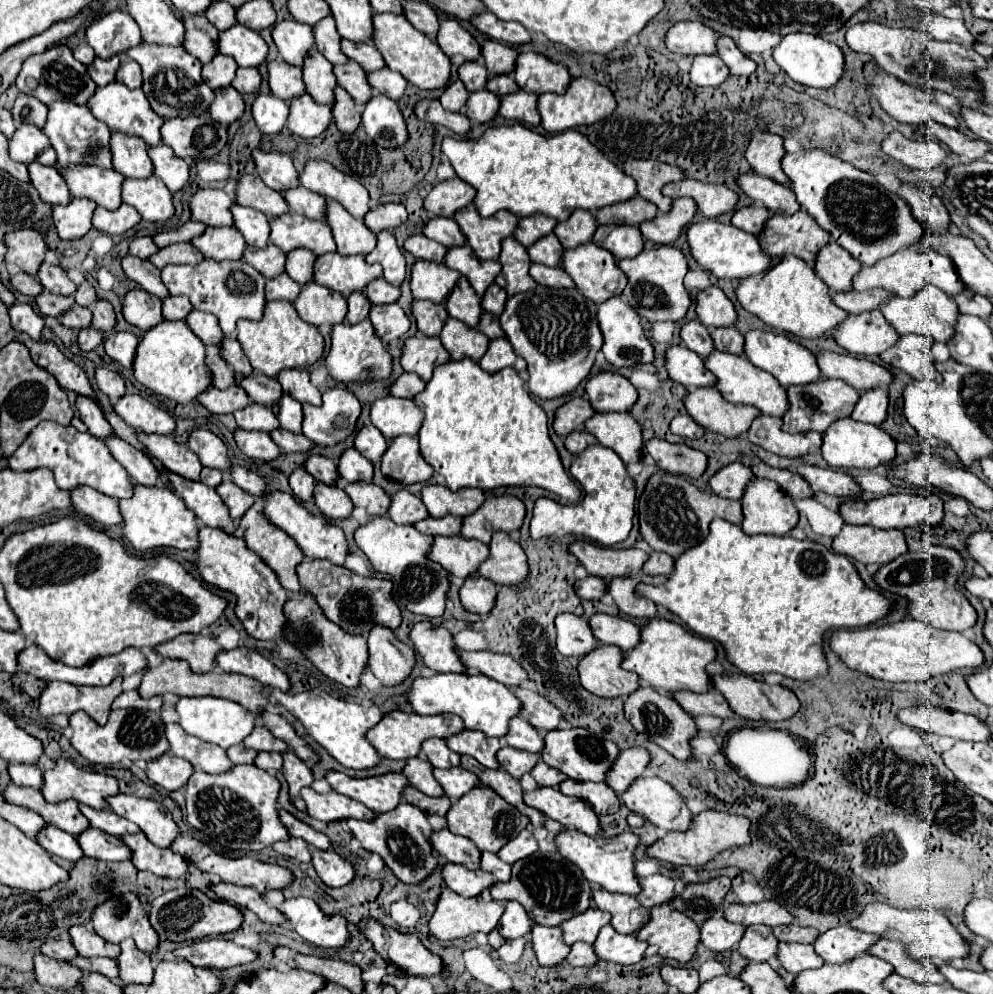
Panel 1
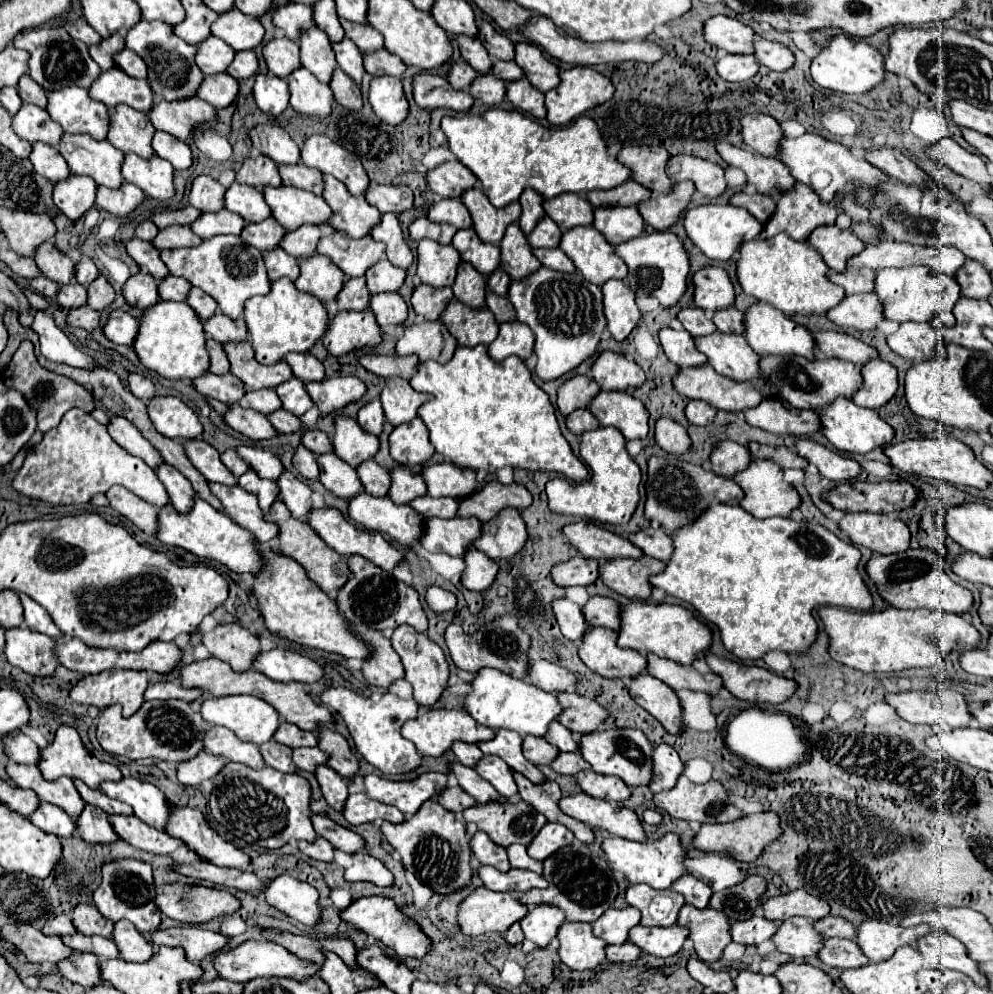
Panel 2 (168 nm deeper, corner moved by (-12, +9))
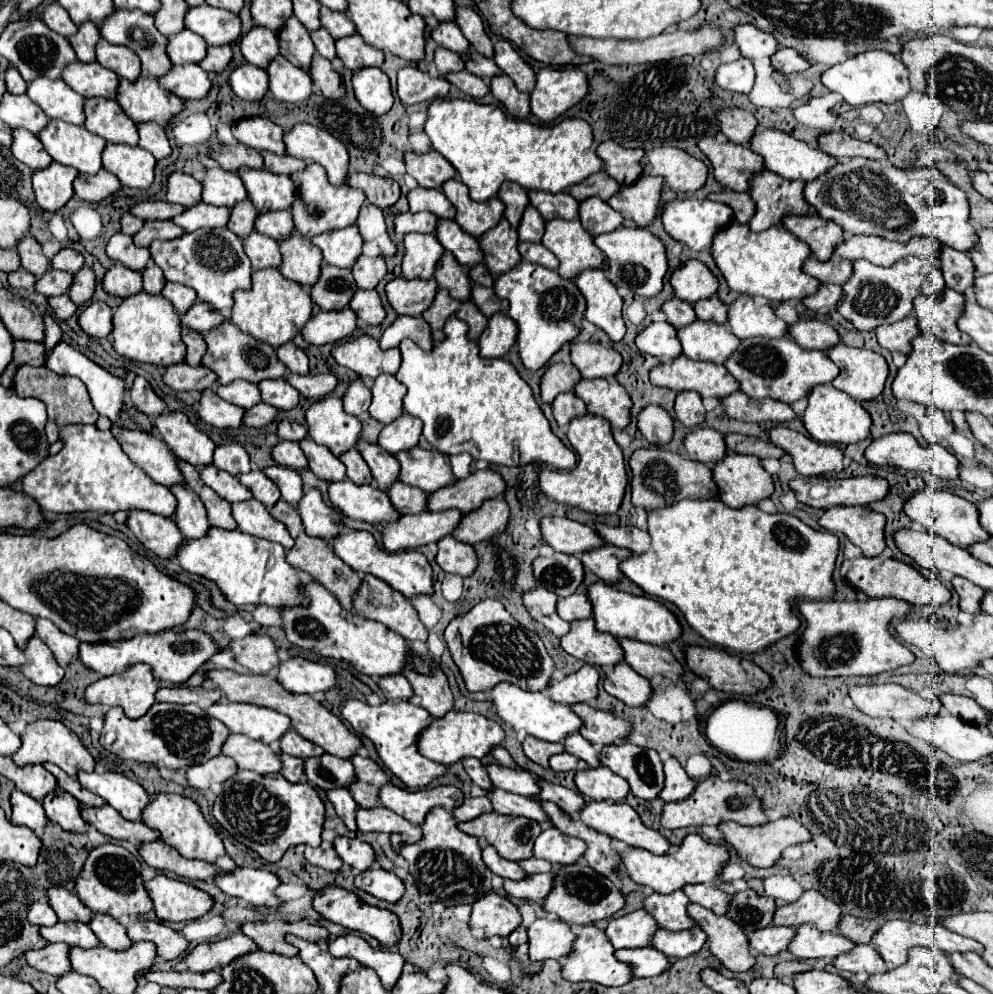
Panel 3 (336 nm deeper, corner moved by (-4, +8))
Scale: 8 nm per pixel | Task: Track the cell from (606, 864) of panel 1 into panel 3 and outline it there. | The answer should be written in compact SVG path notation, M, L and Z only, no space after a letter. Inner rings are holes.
M689 834L683 840L679 852L655 856L645 850L631 848L629 852L623 852L621 856L623 856L623 864L625 864L629 878L633 878L635 882L643 886L649 886L657 894L671 894L687 884L715 884L717 886L721 882L723 868L731 858L731 852L725 844L711 844L711 842L705 842L697 834Z

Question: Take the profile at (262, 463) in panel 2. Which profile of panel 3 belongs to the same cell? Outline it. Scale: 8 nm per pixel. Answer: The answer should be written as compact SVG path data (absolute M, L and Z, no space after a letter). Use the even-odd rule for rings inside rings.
M271 466L263 470L281 490L281 498L289 502L293 508L297 508L297 502L303 498L303 480L297 470L285 468L285 466Z

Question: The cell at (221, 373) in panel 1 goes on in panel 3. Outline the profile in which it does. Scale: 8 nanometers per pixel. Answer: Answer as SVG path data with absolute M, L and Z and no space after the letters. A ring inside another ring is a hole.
M185 328L181 330L181 336L183 336L183 342L185 342L185 362L189 366L199 366L201 364L201 356L205 354L205 342L201 338L201 334L197 334L195 330L191 328Z

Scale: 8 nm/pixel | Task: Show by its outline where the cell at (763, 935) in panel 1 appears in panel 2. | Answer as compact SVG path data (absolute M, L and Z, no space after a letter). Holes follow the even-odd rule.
M805 917L785 919L771 937L775 949L791 955L793 959L815 955L817 949L821 947L821 939L823 935L813 931L813 919L805 919Z

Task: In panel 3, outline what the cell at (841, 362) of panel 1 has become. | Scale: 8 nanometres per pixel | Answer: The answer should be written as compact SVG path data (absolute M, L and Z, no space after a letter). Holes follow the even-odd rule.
M807 318L789 324L789 336L793 336L793 340L807 350L827 350L839 344L837 330L819 318Z

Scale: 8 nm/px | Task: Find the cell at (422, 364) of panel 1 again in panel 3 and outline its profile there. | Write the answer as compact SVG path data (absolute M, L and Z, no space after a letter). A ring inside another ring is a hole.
M397 316L397 320L383 332L379 344L383 350L395 348L403 338L411 338L417 346L429 350L433 348L431 344L431 332L429 332L429 324L425 324L425 320L413 318L413 316Z

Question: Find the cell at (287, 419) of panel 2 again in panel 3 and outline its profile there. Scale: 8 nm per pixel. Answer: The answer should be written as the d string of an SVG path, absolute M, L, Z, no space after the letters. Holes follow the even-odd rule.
M261 402L261 404L255 404L253 408L245 410L241 422L243 422L245 426L251 426L251 428L263 428L263 426L267 426L269 422L273 422L275 414L277 414L277 408Z

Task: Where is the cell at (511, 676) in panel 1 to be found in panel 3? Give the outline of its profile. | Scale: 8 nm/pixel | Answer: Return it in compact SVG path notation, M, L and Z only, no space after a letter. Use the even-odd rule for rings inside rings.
M587 664L579 672L567 676L561 682L553 680L551 686L547 688L547 694L555 702L563 704L577 704L577 702L593 704L597 700L597 682L599 682L599 672Z

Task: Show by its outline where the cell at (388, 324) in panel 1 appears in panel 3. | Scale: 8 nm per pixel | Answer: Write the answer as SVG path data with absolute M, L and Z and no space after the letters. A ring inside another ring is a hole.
M357 290L349 302L349 308L357 314L361 324L377 326L385 318L385 310L381 298L375 290Z

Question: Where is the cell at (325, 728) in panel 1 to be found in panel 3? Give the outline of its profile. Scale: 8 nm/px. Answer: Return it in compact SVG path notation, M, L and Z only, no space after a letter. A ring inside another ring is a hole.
M347 700L341 706L341 714L357 734L367 736L377 746L379 758L387 770L401 778L409 788L425 788L431 780L447 774L447 766L421 756L417 750L419 734L433 722L431 714L423 706L413 706L413 702L383 702L381 706L369 706L359 700Z

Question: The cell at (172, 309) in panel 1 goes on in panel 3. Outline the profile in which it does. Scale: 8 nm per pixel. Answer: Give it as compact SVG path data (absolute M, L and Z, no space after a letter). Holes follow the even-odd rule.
M153 260L147 262L147 266L141 272L141 276L143 276L143 290L149 292L149 294L159 294L161 288L165 286L165 282L167 282L163 272L157 268L157 264Z

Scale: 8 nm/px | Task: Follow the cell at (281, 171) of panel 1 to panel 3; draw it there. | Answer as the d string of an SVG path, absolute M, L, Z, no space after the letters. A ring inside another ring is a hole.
M255 116L255 118L243 118L237 124L233 124L233 136L247 144L249 148L255 148L259 152L269 150L275 154L285 154L285 142L283 142L283 130L275 126L271 120Z

